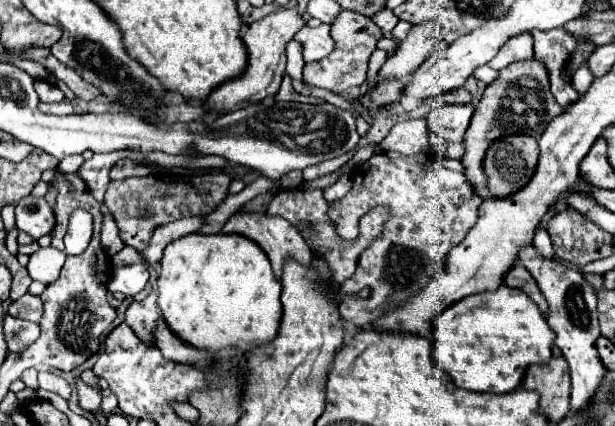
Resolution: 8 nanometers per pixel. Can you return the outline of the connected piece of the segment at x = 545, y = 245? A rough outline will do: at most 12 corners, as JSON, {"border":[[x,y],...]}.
{"border":[[545,227],[537,231],[533,245],[541,257],[555,261],[549,233]]}

